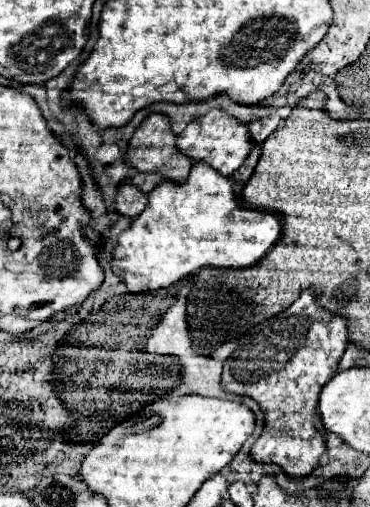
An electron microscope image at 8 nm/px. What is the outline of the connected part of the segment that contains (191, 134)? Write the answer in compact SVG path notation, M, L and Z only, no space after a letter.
M210 110L206 116L190 122L184 132L176 138L176 148L184 156L192 158L194 162L206 162L214 170L218 170L222 176L230 176L234 170L242 166L246 156L252 150L252 142L248 136L248 128L222 110Z

